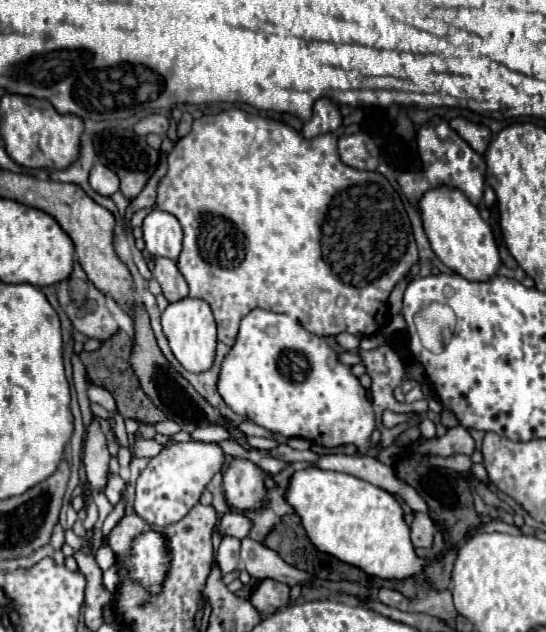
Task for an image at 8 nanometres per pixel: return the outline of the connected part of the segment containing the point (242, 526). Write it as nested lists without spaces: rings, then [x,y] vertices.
[[[227,512],[215,530],[221,536],[233,536],[233,538],[241,540],[249,534],[249,528],[251,528],[251,524],[249,524],[247,516],[239,514],[239,512]]]

